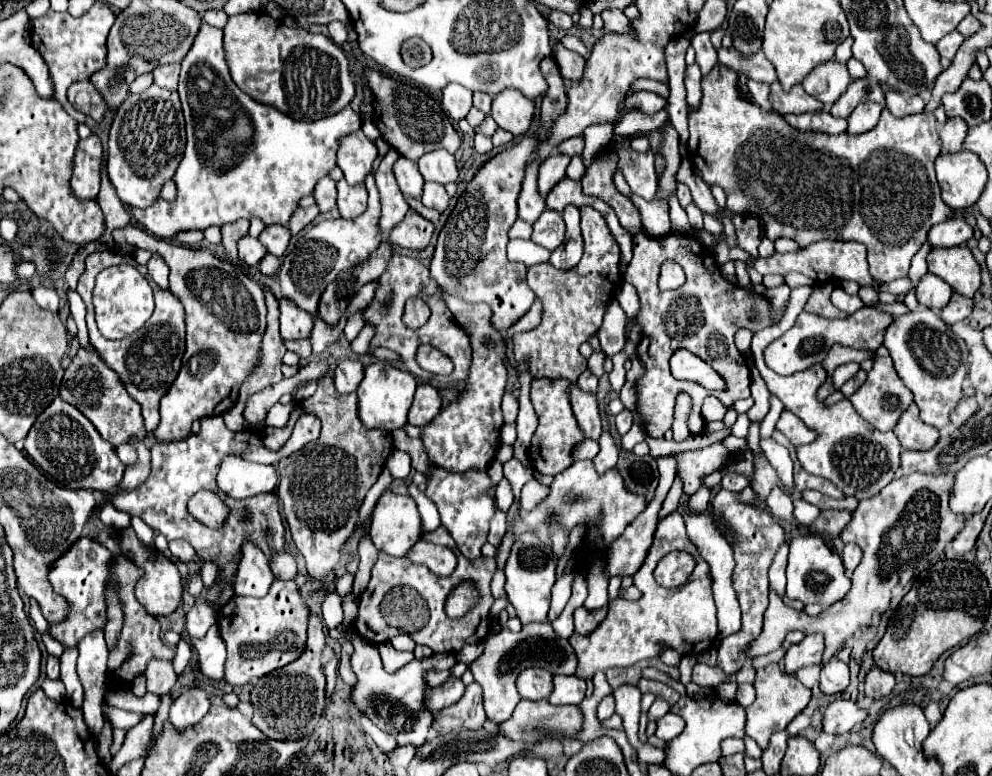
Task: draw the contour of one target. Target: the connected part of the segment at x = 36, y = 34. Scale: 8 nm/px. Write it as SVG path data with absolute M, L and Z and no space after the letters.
M95 1L93 7L77 19L73 19L69 13L47 11L43 17L33 21L31 41L33 41L33 47L43 55L43 59L49 65L51 79L55 83L55 101L59 101L63 105L63 109L79 123L85 121L85 115L69 103L67 89L75 81L89 81L89 77L93 73L101 71L107 65L105 41L107 41L107 35L109 35L109 29L113 23L115 23L115 13L109 9L109 5L105 1Z

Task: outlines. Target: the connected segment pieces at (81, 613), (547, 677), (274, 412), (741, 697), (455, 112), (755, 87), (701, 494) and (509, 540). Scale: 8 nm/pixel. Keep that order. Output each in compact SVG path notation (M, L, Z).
M83 537L79 539L79 543L75 543L75 547L71 547L71 551L67 551L67 555L63 555L63 559L59 559L59 563L55 563L55 567L51 567L49 581L53 585L53 591L65 597L65 601L69 603L69 615L59 623L51 623L49 627L51 637L57 639L63 647L75 647L81 637L85 637L91 631L105 629L109 621L105 591L107 591L111 567L103 549L107 547Z
M529 667L517 677L517 691L523 699L547 699L553 691L553 675L541 667Z
M275 405L271 407L271 411L267 413L263 427L285 427L289 421L289 413L291 413L293 405Z
M741 683L737 689L737 697L735 701L743 707L749 707L755 701L755 687L751 683Z
M451 83L442 91L442 109L455 121L461 121L467 117L469 109L473 107L473 93L469 89L465 89L463 85Z
M747 79L747 89L749 89L753 101L755 101L761 109L765 109L765 111L771 109L771 103L769 103L769 85Z
M701 487L701 489L689 499L689 511L705 511L709 497L711 497L711 487Z
M505 535L505 537L503 537L503 543L501 543L499 549L497 549L497 565L499 565L499 567L505 565L505 561L507 561L507 551L511 549L511 545L513 545L513 537L511 537L511 535Z

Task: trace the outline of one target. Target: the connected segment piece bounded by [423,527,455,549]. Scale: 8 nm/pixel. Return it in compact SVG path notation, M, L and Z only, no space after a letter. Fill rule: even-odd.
M439 527L439 529L431 531L431 533L425 533L423 539L429 541L429 543L439 543L439 545L445 545L449 549L455 549L455 541L451 539L451 535L449 535L449 531L445 527Z

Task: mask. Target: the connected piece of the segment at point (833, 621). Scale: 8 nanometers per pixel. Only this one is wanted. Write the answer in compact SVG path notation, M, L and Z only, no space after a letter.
M911 473L907 477L901 479L893 479L879 495L871 497L871 499L863 499L859 501L859 507L853 511L853 519L851 523L843 529L841 541L843 543L857 543L863 551L861 563L859 567L853 571L851 575L851 591L835 605L827 607L821 611L819 617L809 617L805 611L795 611L791 607L787 607L779 595L771 589L769 591L769 607L765 611L765 621L763 621L763 633L751 643L749 647L749 657L757 657L757 655L765 655L777 647L781 647L781 643L785 641L785 635L789 631L803 631L803 633L817 633L823 631L825 639L825 650L822 658L823 663L827 663L843 645L849 637L861 633L861 627L871 625L871 617L875 611L887 611L889 601L891 601L891 591L899 581L899 573L911 565L915 565L917 561L925 559L929 555L930 559L939 557L945 549L945 545L963 529L965 517L957 515L949 509L949 489L953 487L953 473L941 473L941 475L927 475L927 473Z

